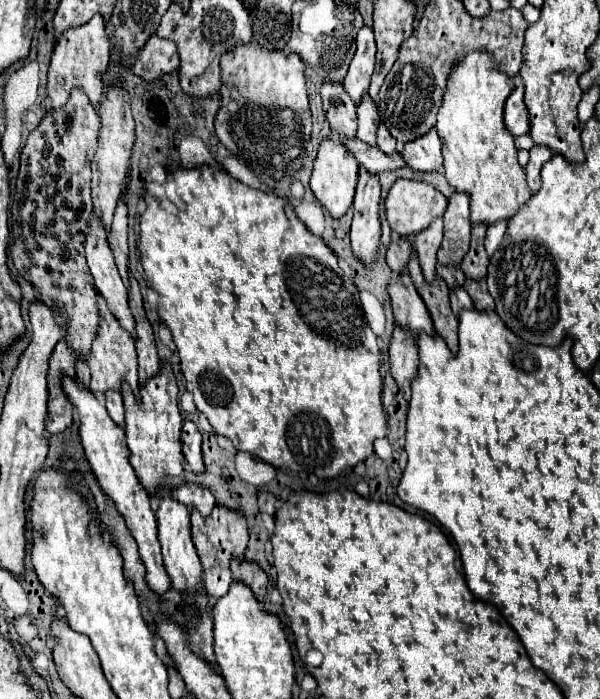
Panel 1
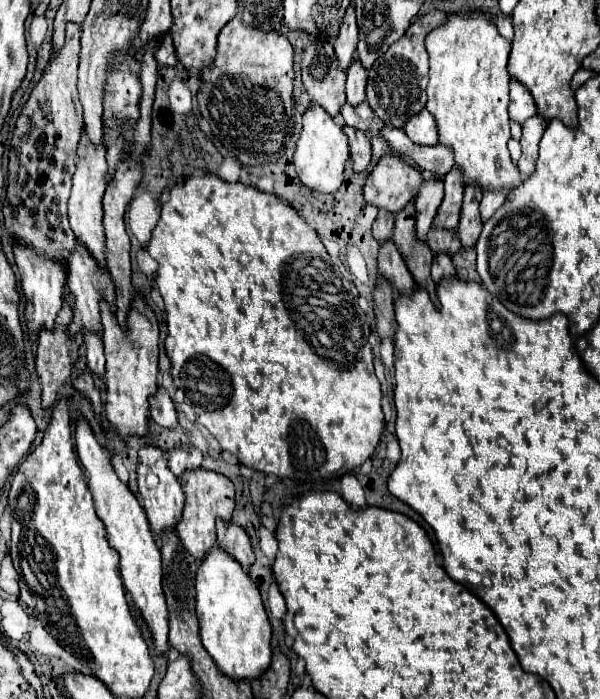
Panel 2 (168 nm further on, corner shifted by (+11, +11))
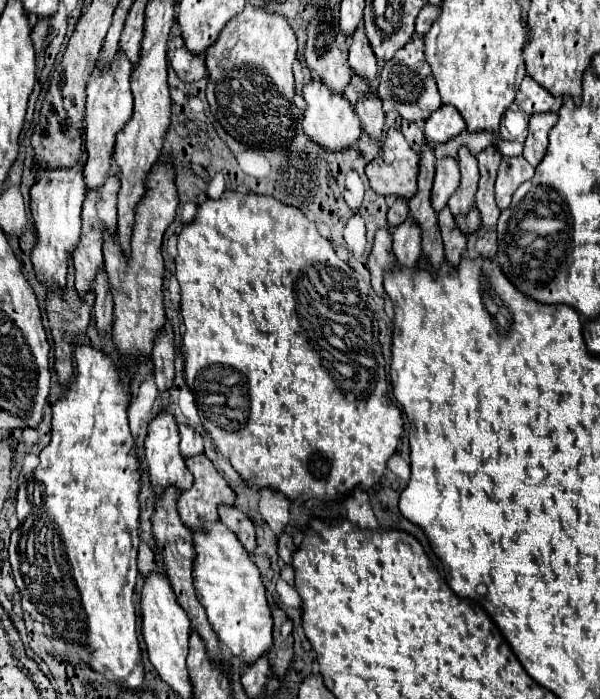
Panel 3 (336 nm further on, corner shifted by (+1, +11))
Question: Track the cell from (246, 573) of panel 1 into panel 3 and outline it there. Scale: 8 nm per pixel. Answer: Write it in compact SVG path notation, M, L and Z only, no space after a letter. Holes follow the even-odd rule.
M220 505L218 513L220 513L220 521L228 529L232 529L236 533L238 541L242 543L242 547L248 553L254 553L254 549L256 549L256 535L254 535L254 523L248 519L248 515L240 513L236 507L226 507L226 505Z

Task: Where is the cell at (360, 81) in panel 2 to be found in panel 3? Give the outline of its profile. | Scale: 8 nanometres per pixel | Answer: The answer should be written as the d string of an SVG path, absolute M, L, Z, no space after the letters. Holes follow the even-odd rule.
M358 27L358 31L352 37L352 45L350 45L350 67L354 71L354 75L372 81L378 73L378 65L376 65L376 57L374 51L370 49L370 43L366 41L366 33L362 27Z

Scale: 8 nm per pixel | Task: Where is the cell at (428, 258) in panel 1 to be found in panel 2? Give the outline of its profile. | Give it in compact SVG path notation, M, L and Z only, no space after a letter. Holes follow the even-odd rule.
M432 179L422 183L416 195L416 235L420 239L426 239L426 233L432 227L434 215L442 203L442 197L444 197L442 179Z

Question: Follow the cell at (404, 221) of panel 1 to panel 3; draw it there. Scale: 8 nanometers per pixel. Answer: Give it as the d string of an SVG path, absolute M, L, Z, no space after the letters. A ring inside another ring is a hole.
M390 129L380 155L366 167L366 177L378 195L408 201L418 189L418 169L418 155L396 129Z

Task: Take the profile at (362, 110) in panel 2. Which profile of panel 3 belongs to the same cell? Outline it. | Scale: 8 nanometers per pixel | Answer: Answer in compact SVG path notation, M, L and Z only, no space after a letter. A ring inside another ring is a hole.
M352 75L352 81L350 81L350 85L346 87L346 91L344 91L344 97L350 101L350 105L356 105L356 101L358 99L362 99L362 97L366 97L366 95L370 95L370 85L366 83L366 81L362 81L360 77L354 77Z

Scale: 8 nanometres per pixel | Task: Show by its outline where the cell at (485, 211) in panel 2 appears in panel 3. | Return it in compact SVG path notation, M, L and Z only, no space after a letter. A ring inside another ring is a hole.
M502 157L502 165L496 177L496 205L506 209L514 191L534 175L534 167L524 157Z

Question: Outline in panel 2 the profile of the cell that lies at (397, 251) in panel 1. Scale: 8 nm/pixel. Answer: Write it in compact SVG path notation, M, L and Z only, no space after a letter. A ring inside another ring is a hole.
M380 213L374 221L374 227L372 227L372 233L374 237L382 243L386 241L388 237L392 237L392 229L394 229L394 215L390 213Z

